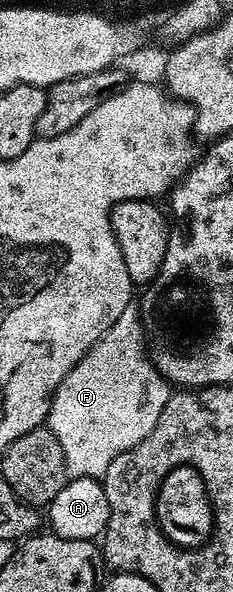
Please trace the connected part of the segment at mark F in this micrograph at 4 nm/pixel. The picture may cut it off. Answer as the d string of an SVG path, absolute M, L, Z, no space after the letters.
M129 306L122 310L122 314L118 314L118 322L114 322L108 333L77 362L74 370L66 374L52 395L46 427L54 434L54 438L58 438L58 446L62 446L69 477L102 478L118 454L138 446L138 442L142 442L142 438L146 438L154 426L158 426L158 418L162 418L162 410L172 394L169 381L164 379L146 351L146 333L140 309Z

